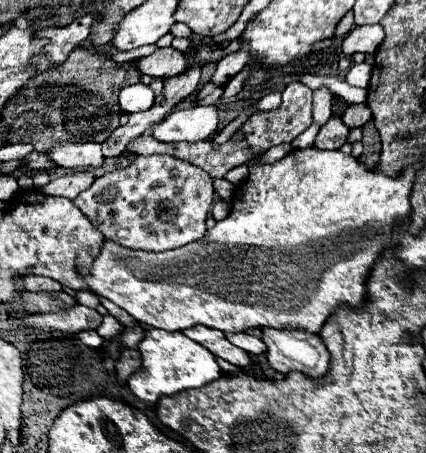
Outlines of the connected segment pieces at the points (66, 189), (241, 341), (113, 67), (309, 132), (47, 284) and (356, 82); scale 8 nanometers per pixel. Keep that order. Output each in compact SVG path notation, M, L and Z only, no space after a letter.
M75 172L75 174L51 180L47 186L41 186L41 192L47 196L63 196L63 198L73 200L83 190L87 190L91 184L93 184L91 172Z
M235 332L235 334L227 334L227 340L233 344L233 346L237 346L237 348L241 348L241 350L245 350L245 352L249 352L249 354L263 354L265 352L265 344L259 340L259 338L255 338L255 336L249 336L249 334L245 334L245 332Z
M75 48L61 68L35 74L31 80L27 80L27 84L23 84L23 88L15 96L11 96L7 108L3 110L3 120L11 126L9 142L11 144L29 142L37 152L49 152L57 142L101 144L103 140L107 140L107 136L111 136L115 128L119 128L121 108L117 96L121 88L129 84L137 84L139 78L141 74L139 70L135 70L133 64L115 64L109 56L95 54L93 50L85 50L85 48Z
M317 122L311 128L307 128L299 138L293 140L293 148L307 148L307 146L311 146L313 140L315 140L315 136L317 136L317 132L319 132L319 128L321 126Z
M25 276L21 284L23 284L25 290L31 290L31 292L41 292L41 290L51 292L51 290L61 290L63 288L59 282L55 282L51 278L39 278L39 276Z
M353 64L347 72L347 82L351 86L359 86L359 88L367 88L369 80L371 80L371 66L369 64Z

